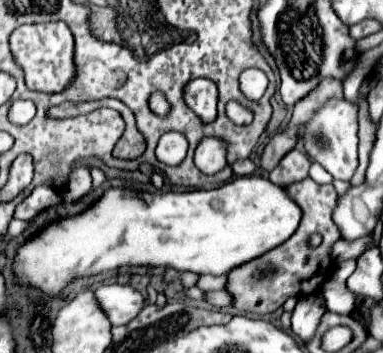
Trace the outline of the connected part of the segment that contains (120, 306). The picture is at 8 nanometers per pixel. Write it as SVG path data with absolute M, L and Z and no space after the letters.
M121 284L97 286L95 294L105 314L109 314L113 326L131 322L145 306L145 296L131 286L121 286Z

